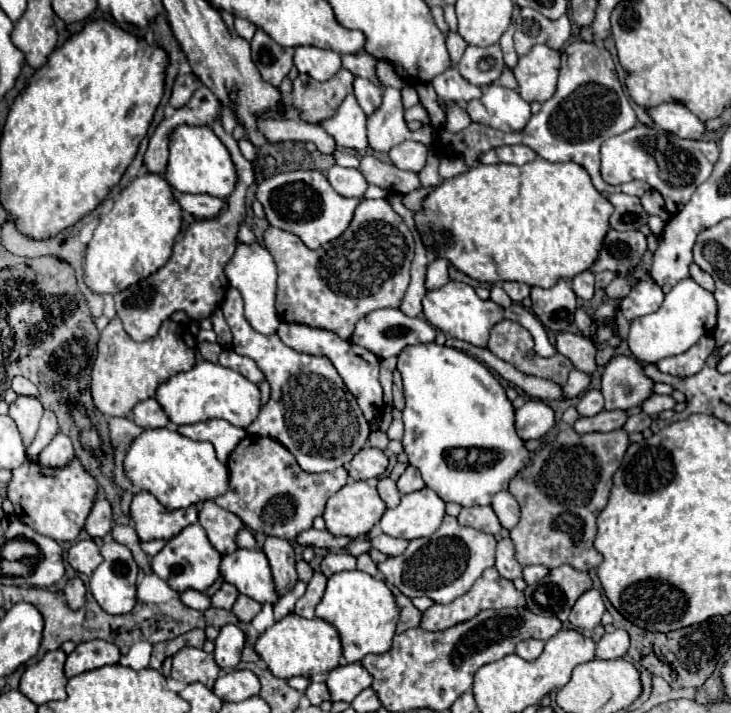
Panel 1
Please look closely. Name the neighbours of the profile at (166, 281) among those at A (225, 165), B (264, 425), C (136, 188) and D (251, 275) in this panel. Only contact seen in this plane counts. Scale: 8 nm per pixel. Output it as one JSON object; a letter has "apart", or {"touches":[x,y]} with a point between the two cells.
{"A":{"touches":[231,159]},"B":{"touches":[224,297]},"C":{"touches":[154,271]},"D":{"touches":[228,263]}}

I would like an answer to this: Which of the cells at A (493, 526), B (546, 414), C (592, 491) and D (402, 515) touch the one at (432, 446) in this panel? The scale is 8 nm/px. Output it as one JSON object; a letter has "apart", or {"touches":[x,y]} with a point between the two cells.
{"A":{"touches":[475,506]},"B":{"touches":[515,427]},"C":{"touches":[520,471]},"D":{"touches":[436,493]}}

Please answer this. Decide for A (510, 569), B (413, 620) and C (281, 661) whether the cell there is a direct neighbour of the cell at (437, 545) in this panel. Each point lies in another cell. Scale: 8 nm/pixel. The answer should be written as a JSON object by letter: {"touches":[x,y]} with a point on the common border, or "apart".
{"A":{"touches":[494,554]},"B":{"touches":[406,595]},"C":"apart"}

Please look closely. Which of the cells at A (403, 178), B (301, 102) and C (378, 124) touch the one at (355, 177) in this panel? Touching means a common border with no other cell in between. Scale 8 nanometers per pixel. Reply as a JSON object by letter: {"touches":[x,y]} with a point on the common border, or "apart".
{"A":{"touches":[363,176]},"B":"apart","C":"apart"}

